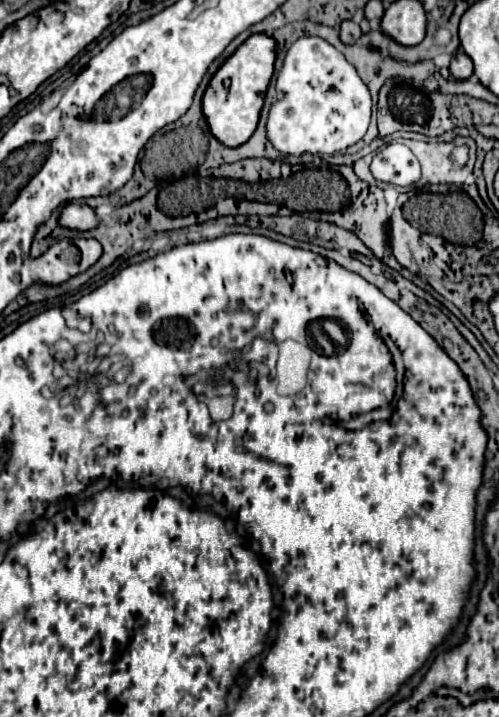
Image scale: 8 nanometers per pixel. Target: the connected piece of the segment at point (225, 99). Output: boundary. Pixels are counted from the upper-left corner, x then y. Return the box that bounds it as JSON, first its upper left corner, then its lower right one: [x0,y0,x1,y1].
[203,35,275,147]

